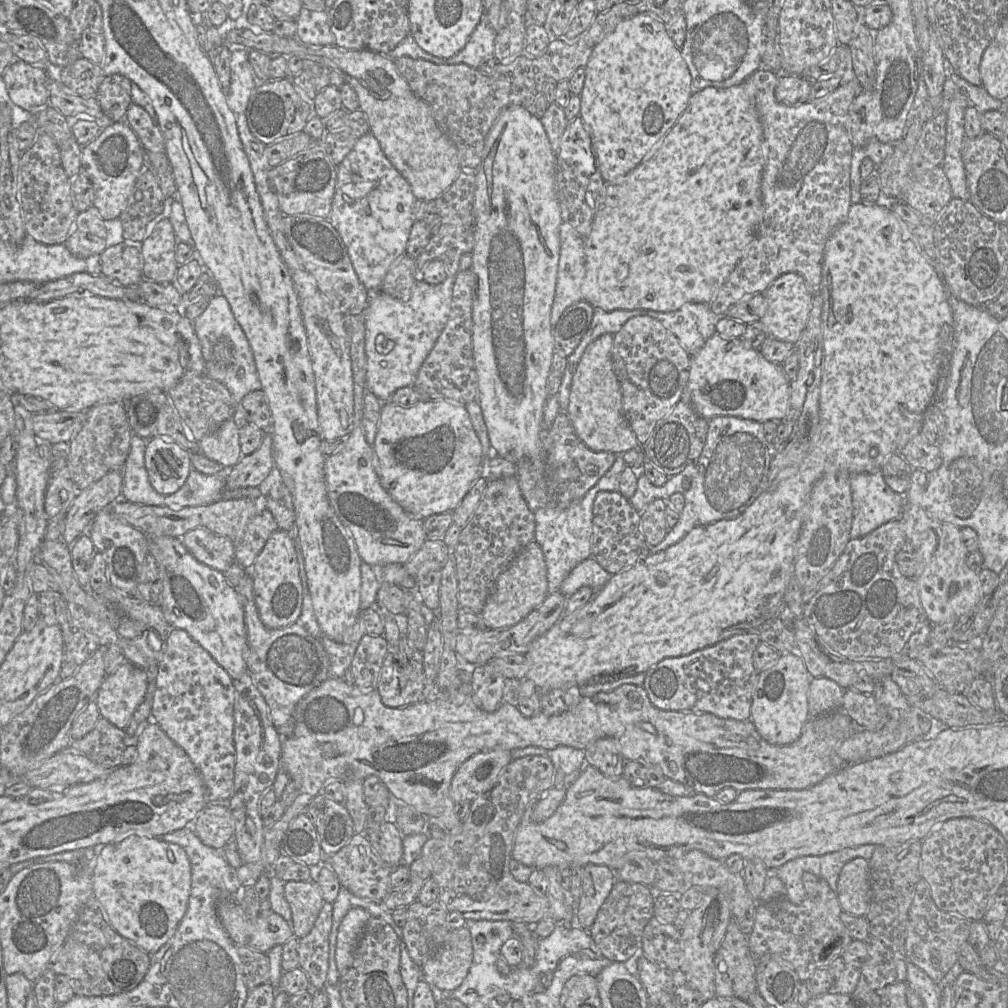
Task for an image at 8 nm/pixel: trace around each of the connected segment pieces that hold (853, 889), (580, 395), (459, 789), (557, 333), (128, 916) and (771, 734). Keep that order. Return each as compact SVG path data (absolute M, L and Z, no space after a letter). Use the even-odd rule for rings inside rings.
M861 857L848 861L837 883L837 897L842 911L866 916L870 905L869 862Z
M606 333L586 347L572 378L567 415L589 449L622 455L640 444L623 413L621 386L613 369L613 341L613 334Z
M492 749L472 756L456 770L450 797L456 804L472 802L497 783L500 773L512 760L511 751L506 749Z
M584 299L569 306L554 327L555 350L567 357L572 354L591 327L593 315L594 307Z
M127 834L112 843L100 847L98 851L96 851L93 886L93 896L103 907L107 920L112 928L122 937L134 943L143 951L151 955L173 936L186 912L191 889L191 864L184 849L177 844L161 841L155 837Z
M797 651L780 654L773 665L758 673L750 719L765 741L783 746L794 743L800 737L809 720L808 690L811 678Z

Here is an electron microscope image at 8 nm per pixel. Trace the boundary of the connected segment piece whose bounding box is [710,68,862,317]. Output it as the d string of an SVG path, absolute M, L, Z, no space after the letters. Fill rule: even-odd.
M759 68L744 82L745 90L750 98L753 99L756 111L758 113L764 141L764 165L761 178L762 210L758 230L756 231L754 238L739 258L738 262L736 263L724 284L721 286L713 300L710 302L710 309L719 317L725 316L726 311L732 305L737 304L746 297L758 293L764 293L769 285L777 277L789 272L798 273L805 279L807 287L812 295L812 299L815 295L819 294L826 243L831 234L840 226L840 224L845 221L852 205L850 201L850 165L854 147L851 141L849 107L854 98L862 90L859 81L852 80L848 83L841 83L834 91L830 92L825 97L809 100L799 105L784 105L777 101L775 97L775 88L778 82L778 76L772 70Z

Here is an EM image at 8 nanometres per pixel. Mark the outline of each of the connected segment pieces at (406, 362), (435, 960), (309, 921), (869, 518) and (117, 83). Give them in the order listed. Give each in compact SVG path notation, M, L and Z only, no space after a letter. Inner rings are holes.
M417 277L411 298L407 302L401 302L380 291L371 292L365 319L366 387L367 391L373 393L380 401L389 401L392 394L399 388L413 386L422 363L448 321L454 281L455 277L447 277L442 283L431 285ZM380 334L394 342L393 349L387 354L380 354L376 349L376 338Z
M466 926L452 930L440 951L422 967L422 979L442 990L458 988L473 961L471 934Z
M313 880L288 881L284 885L284 895L292 912L294 936L302 938L313 928L325 902L320 887Z
M881 470L850 474L850 487L853 506L851 539L861 538L898 519L904 510L904 496L886 484Z
M124 75L105 76L95 94L104 115L112 122L122 121L130 105L132 81Z

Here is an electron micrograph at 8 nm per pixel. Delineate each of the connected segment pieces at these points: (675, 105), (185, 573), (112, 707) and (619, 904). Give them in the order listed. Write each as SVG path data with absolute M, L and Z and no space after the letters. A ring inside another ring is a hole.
M640 13L620 22L594 46L585 69L580 118L591 136L603 180L616 181L648 159L662 137L676 124L692 95L691 74L680 48L668 35L665 23L651 13Z
M152 538L150 553L156 558L162 572L160 606L168 624L187 631L233 681L239 680L248 672L247 631L244 610L235 588L229 584L223 572L200 563L187 550L181 538Z
M126 660L112 674L106 675L97 691L95 701L100 716L117 728L126 729L133 713L145 699L147 687L147 673Z
M616 881L588 931L596 946L607 959L624 963L636 952L642 951L643 930L650 919L655 916L655 898L656 893L649 886Z

